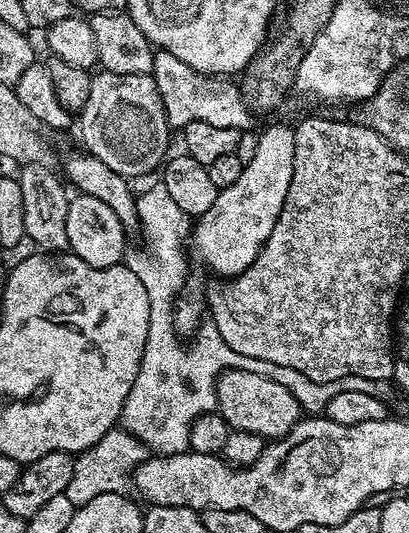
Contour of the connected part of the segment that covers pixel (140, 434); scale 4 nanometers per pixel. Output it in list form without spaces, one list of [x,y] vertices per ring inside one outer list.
[[[161,311],[150,312],[145,350],[139,359],[135,379],[131,382],[132,388],[141,389],[141,393],[134,392],[131,400],[122,403],[119,418],[120,428],[153,451],[178,450],[188,442],[189,428],[193,426],[193,420],[189,418],[189,403],[183,403],[183,379],[177,373],[180,364],[178,334],[174,322],[164,316],[167,317]]]

